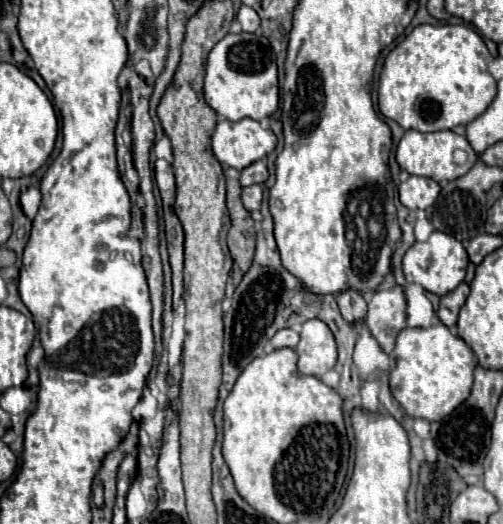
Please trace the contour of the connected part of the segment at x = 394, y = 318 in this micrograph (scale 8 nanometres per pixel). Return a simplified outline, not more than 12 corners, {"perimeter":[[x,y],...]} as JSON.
{"perimeter":[[400,286],[368,298],[366,326],[390,354],[406,328]]}

